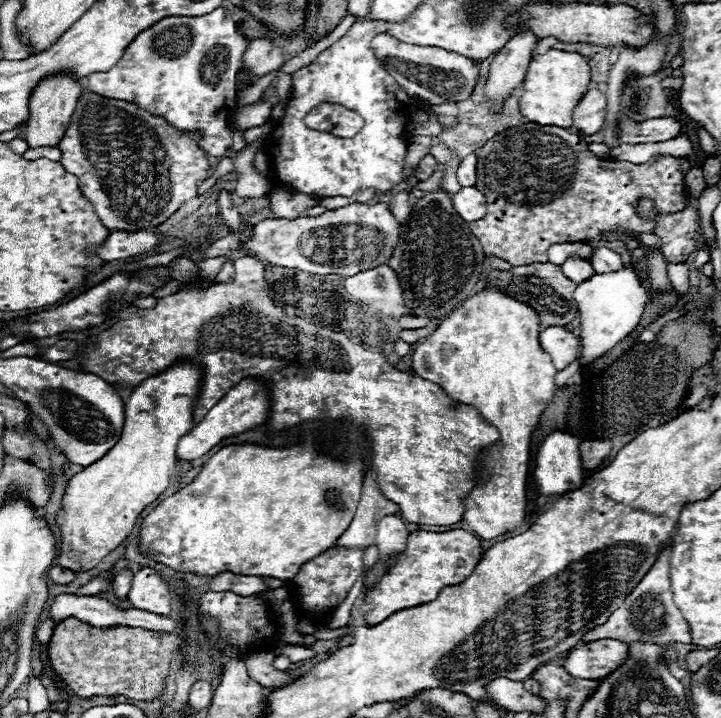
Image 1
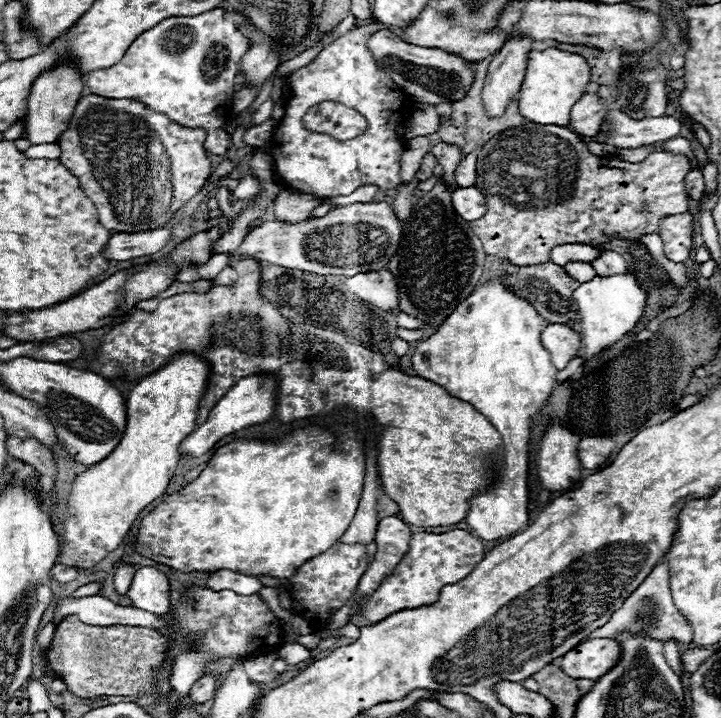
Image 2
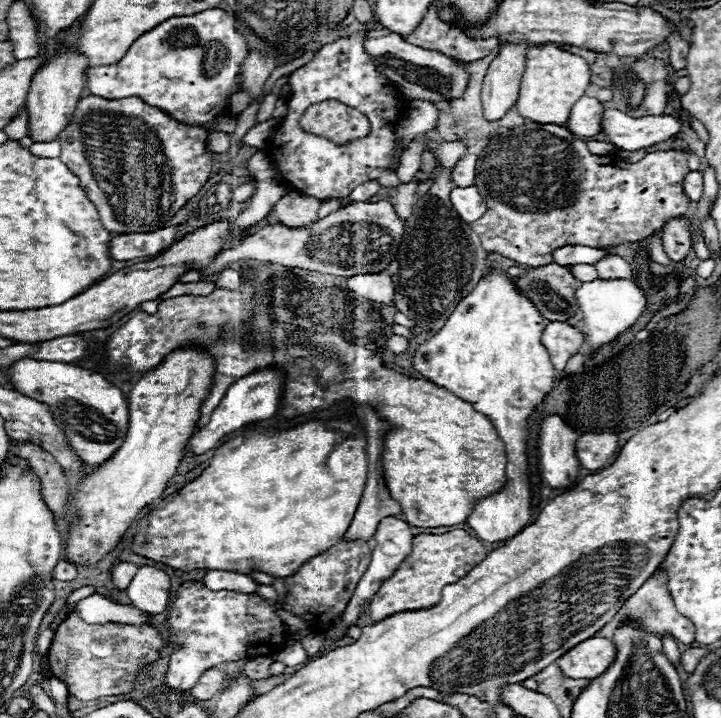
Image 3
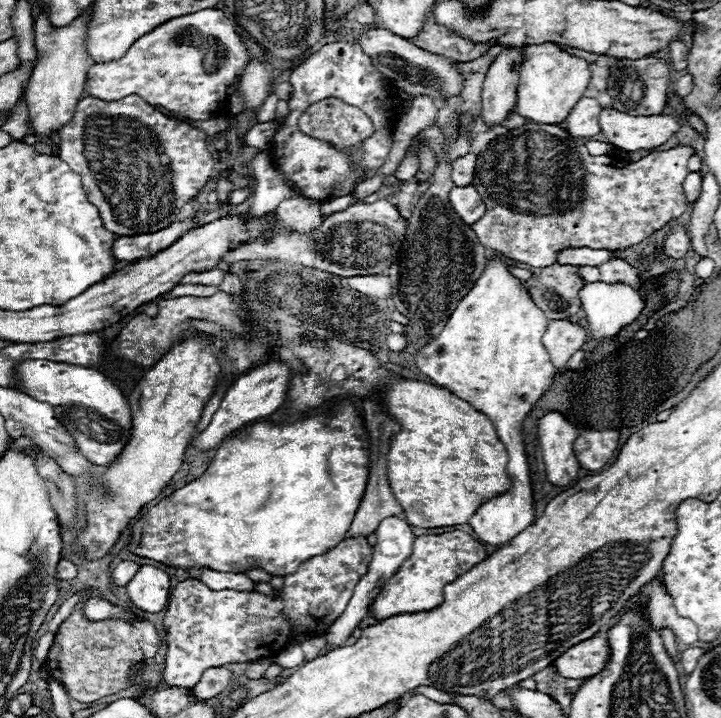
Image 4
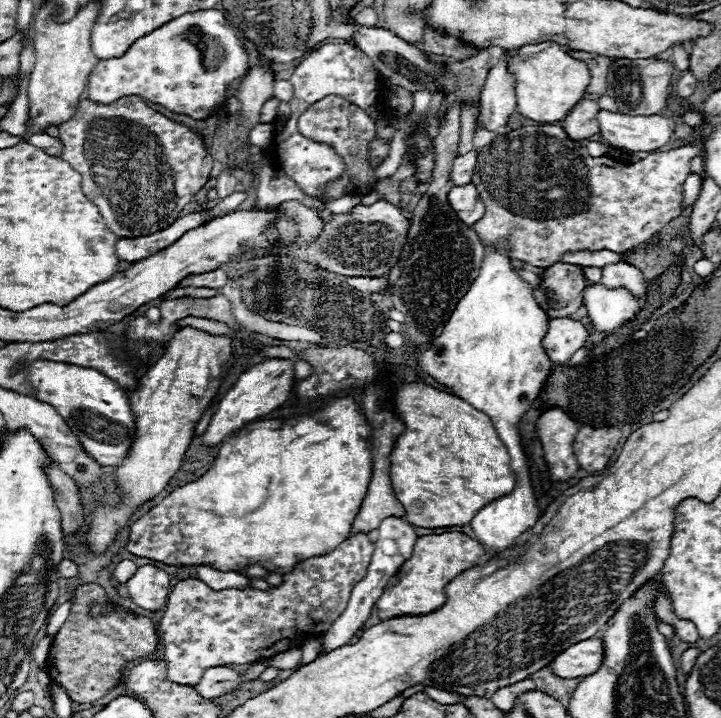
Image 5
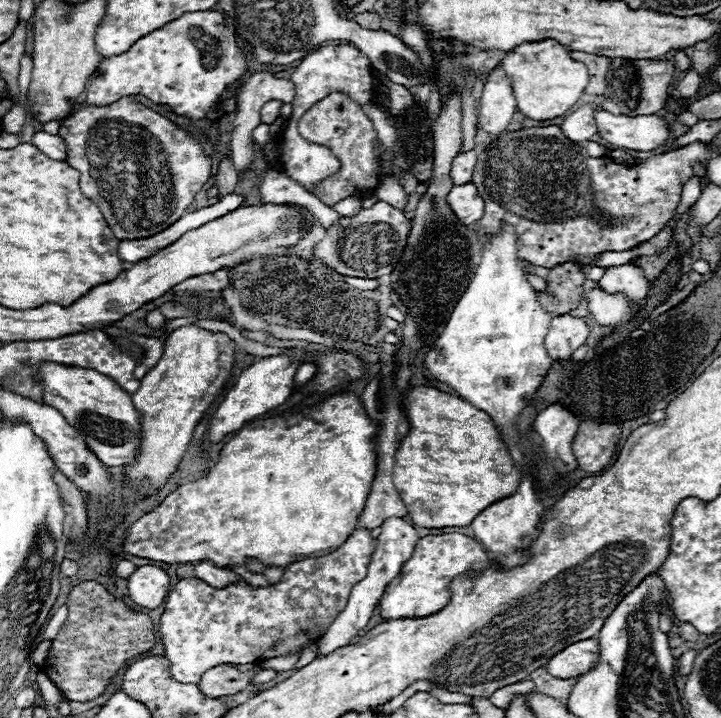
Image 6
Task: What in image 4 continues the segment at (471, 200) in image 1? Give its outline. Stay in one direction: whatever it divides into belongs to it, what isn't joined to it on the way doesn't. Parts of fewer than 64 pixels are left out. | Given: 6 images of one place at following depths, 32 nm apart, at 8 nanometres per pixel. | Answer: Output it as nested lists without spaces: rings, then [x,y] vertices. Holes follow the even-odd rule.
[[[470,184],[470,186],[454,186],[450,190],[450,204],[456,210],[456,214],[466,222],[466,224],[474,224],[476,220],[480,220],[486,212],[486,206],[478,194],[478,190]]]

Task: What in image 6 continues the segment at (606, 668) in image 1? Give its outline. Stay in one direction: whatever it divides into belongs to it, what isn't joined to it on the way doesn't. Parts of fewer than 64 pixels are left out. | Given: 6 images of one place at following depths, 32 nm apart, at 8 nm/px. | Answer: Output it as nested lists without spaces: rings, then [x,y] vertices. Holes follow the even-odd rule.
[[[588,638],[576,644],[566,646],[566,650],[558,652],[550,662],[544,666],[554,678],[576,678],[584,674],[598,662],[598,640]]]

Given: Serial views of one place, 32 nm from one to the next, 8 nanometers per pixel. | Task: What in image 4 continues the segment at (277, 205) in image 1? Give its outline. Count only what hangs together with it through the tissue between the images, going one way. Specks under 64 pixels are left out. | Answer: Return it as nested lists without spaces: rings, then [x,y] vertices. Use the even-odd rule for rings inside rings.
[[[290,198],[282,200],[276,208],[278,220],[286,222],[288,226],[294,226],[302,234],[312,234],[320,224],[322,216],[318,212],[318,202],[308,202],[304,198]]]

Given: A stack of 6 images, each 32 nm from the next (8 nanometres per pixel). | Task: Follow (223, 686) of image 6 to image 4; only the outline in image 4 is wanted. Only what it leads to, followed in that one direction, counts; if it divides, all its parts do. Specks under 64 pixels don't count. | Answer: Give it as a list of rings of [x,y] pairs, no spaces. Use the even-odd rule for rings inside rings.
[[[208,668],[202,674],[200,682],[192,690],[194,690],[194,694],[198,694],[198,698],[210,700],[210,698],[214,698],[214,696],[218,696],[226,690],[232,690],[236,682],[238,682],[238,678],[230,670],[226,670],[226,668]]]

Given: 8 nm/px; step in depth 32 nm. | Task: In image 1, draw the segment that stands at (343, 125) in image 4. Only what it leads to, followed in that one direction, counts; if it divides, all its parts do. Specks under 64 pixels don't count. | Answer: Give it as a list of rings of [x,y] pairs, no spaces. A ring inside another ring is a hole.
[[[322,102],[306,114],[304,124],[312,130],[328,132],[338,138],[352,138],[362,130],[364,120],[354,110],[348,110],[340,104]]]

